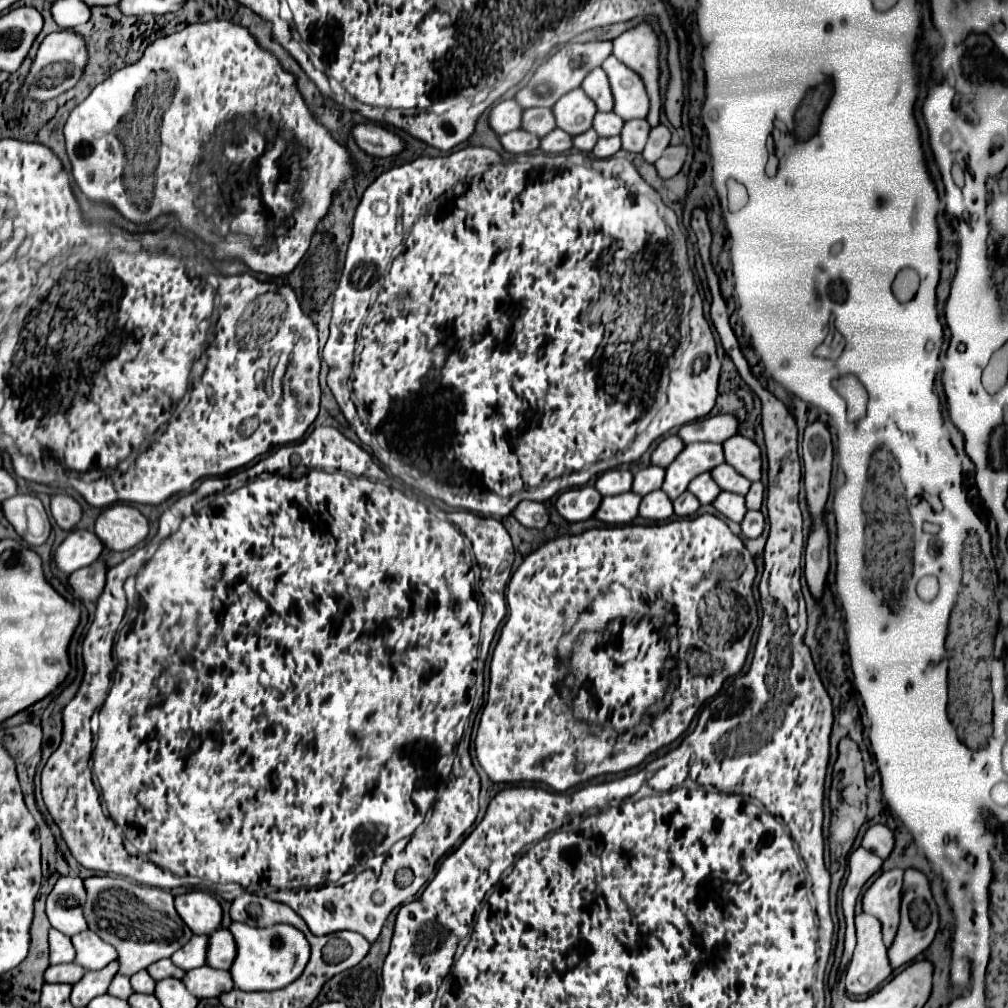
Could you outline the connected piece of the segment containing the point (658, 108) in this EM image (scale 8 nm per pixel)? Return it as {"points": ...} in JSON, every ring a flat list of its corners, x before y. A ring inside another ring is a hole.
{"points":[[642,23,620,37,614,39,614,55,626,63,628,67,634,67,634,71,640,73,640,77,646,83,646,91,650,95,650,113,648,123,652,127,660,125,660,113,664,107,662,95,660,95,660,39,652,25]]}

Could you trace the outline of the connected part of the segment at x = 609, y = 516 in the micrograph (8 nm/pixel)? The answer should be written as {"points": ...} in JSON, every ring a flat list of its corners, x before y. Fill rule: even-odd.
{"points":[[634,491,604,497,602,507,596,511,596,517,610,525,626,525,638,517,640,501,642,501,642,497,636,495]]}

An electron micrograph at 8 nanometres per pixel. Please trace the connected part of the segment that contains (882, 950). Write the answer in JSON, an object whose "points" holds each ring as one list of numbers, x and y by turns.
{"points":[[856,915,858,945,846,971,846,991,852,995,872,993,894,971,886,957,886,945,882,941,882,925,874,915]]}

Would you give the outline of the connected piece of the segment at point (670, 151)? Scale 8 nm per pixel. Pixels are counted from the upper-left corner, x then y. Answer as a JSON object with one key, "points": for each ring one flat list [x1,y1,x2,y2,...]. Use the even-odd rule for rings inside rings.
{"points":[[686,145,668,147,664,151,664,155,654,163,656,169,658,169,658,175,664,177,664,179,670,179,670,177,678,175,682,165,684,165,684,161,686,161,686,155,688,155,688,147]]}

